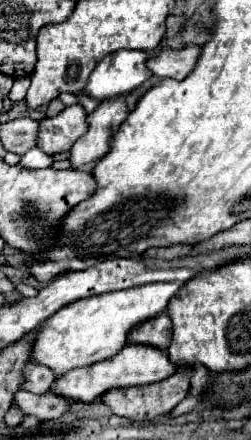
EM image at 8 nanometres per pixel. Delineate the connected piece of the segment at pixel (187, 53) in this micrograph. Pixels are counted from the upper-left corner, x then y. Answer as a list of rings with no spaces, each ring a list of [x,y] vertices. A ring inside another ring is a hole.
[[[194,44],[180,50],[164,48],[162,52],[158,52],[148,60],[148,68],[158,78],[184,80],[196,66],[198,56],[200,56],[200,46],[194,46]]]

